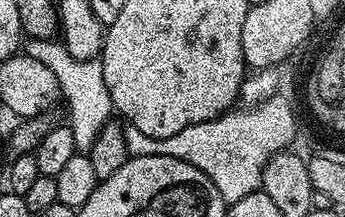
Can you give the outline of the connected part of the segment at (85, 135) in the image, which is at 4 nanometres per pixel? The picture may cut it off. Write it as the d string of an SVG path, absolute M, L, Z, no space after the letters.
M28 38L23 43L22 50L34 60L46 64L50 72L54 72L60 88L60 97L64 104L68 104L66 125L74 132L77 151L86 152L94 144L96 133L108 125L114 114L112 101L107 98L103 85L100 85L104 81L100 59L74 60L74 56L66 52L63 42L50 38Z

